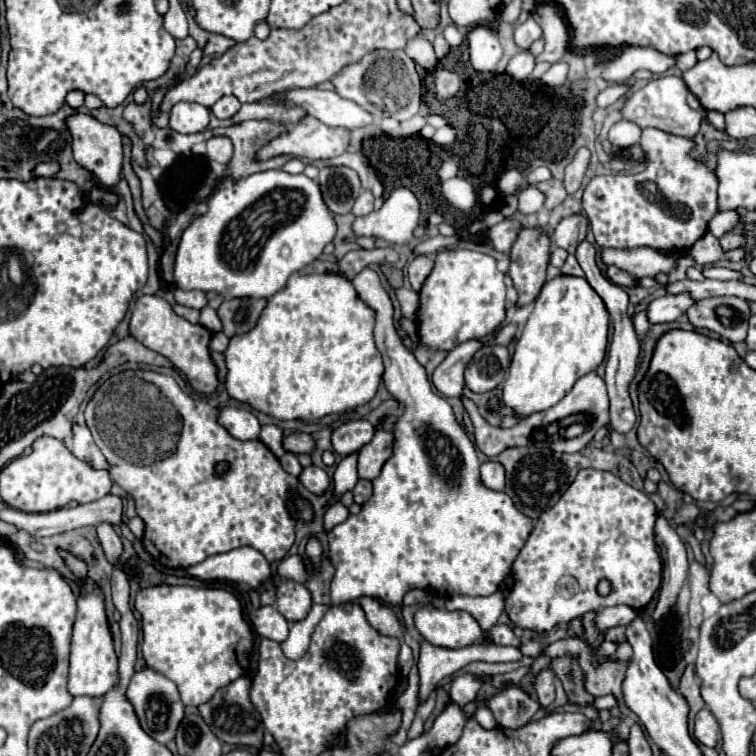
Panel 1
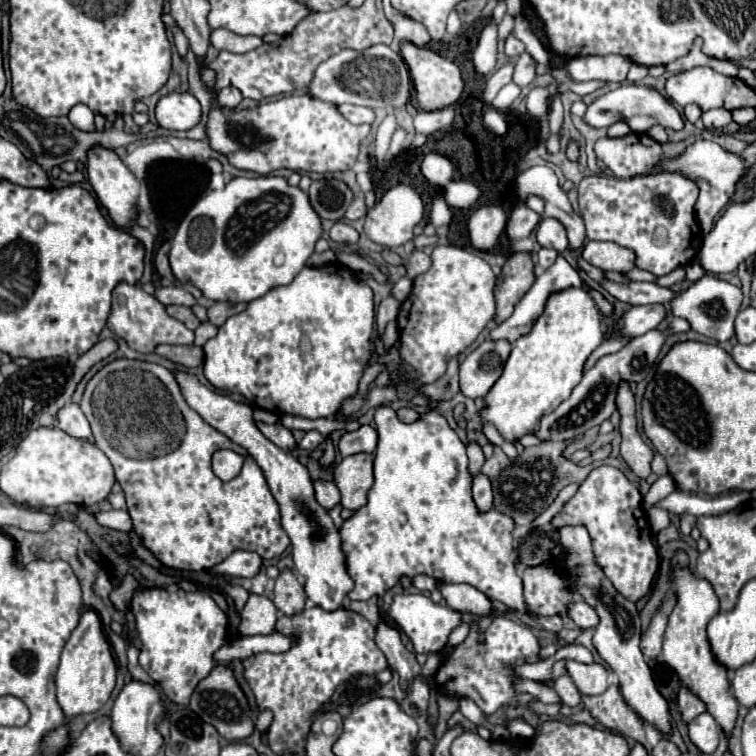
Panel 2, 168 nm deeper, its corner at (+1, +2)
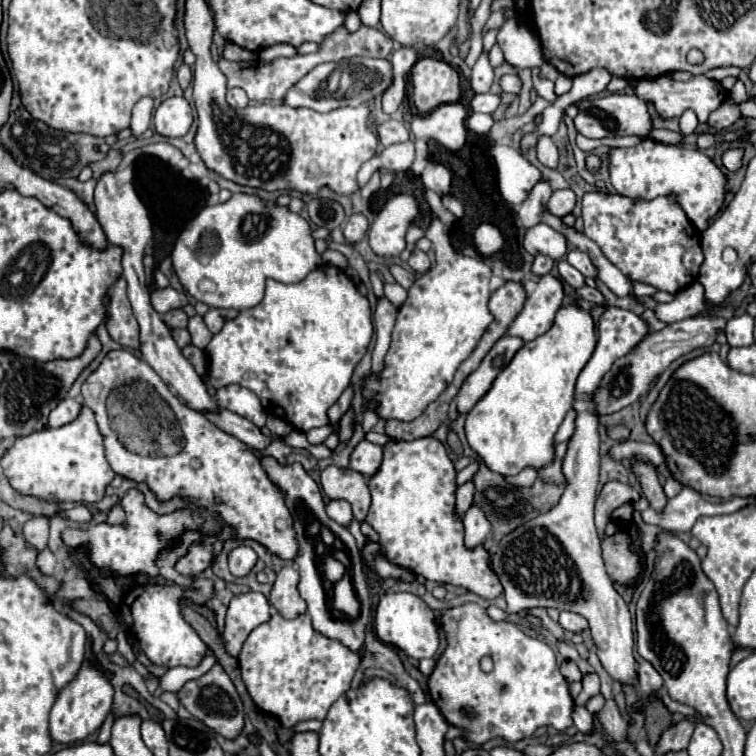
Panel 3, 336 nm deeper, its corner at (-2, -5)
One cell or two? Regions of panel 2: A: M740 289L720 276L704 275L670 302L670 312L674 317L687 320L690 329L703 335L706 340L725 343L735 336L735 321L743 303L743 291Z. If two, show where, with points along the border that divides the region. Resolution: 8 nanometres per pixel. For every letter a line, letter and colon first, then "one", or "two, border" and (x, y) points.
A: one

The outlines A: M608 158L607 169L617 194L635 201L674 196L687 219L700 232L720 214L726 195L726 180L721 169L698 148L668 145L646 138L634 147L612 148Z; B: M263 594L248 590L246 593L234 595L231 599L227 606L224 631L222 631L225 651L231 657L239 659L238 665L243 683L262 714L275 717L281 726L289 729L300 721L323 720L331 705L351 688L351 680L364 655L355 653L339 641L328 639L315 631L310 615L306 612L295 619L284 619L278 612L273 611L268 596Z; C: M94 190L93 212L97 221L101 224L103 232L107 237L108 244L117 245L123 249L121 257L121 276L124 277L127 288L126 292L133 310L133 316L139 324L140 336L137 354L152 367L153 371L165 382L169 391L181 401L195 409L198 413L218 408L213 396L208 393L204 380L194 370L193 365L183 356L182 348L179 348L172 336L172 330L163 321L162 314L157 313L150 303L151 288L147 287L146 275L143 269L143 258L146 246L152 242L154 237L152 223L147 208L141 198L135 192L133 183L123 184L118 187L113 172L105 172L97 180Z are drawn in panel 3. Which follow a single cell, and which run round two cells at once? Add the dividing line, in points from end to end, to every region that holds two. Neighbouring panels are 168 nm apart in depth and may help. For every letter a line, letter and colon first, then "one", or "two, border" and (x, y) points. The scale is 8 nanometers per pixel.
A: one
B: two, border (273, 611), (266, 621), (259, 624), (246, 637), (238, 657)
C: one

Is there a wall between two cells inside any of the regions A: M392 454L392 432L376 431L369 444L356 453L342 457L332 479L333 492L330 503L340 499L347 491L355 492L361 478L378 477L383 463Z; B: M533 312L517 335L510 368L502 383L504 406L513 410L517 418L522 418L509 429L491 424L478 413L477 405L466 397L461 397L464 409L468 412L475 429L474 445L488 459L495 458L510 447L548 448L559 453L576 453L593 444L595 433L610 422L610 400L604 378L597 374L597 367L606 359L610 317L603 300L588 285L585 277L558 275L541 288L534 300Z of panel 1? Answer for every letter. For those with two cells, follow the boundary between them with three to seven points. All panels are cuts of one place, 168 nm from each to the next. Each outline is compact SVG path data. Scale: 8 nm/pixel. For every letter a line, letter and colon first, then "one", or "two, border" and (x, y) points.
A: two, border (356, 452), (356, 473), (360, 478)
B: two, border (595, 371), (589, 371), (582, 375), (559, 401), (547, 409), (536, 411), (522, 419)

